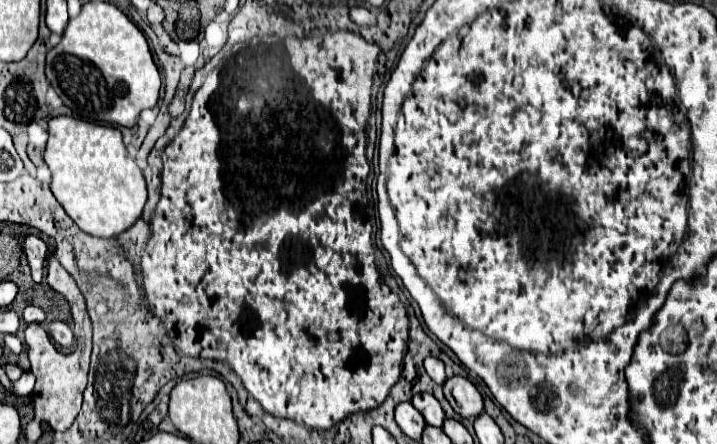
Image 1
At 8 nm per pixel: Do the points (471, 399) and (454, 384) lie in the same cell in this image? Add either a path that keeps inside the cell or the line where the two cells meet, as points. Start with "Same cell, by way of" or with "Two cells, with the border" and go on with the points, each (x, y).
Same cell, by way of (467, 387)

